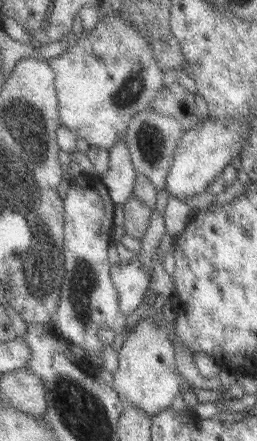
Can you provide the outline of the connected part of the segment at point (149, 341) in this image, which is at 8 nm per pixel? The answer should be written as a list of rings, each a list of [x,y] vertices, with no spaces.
[[[152,318],[142,319],[138,325],[129,328],[130,336],[122,344],[118,354],[118,370],[112,374],[112,387],[122,401],[139,408],[152,418],[171,408],[177,394],[196,389],[183,381],[176,367],[176,349],[166,334],[166,327],[158,325]]]

